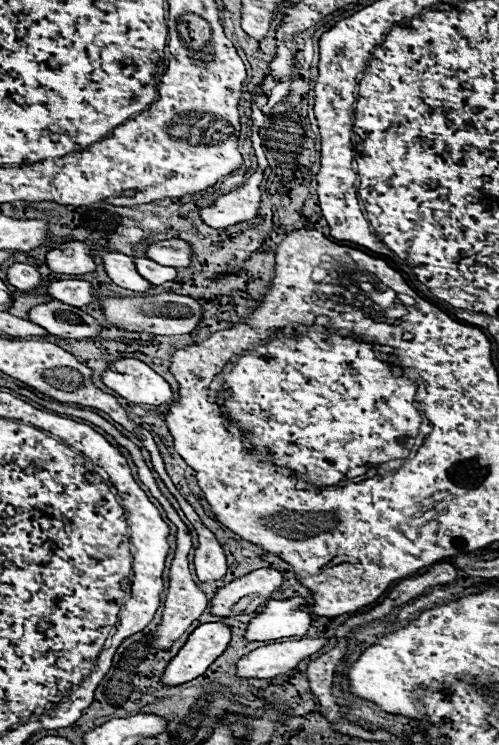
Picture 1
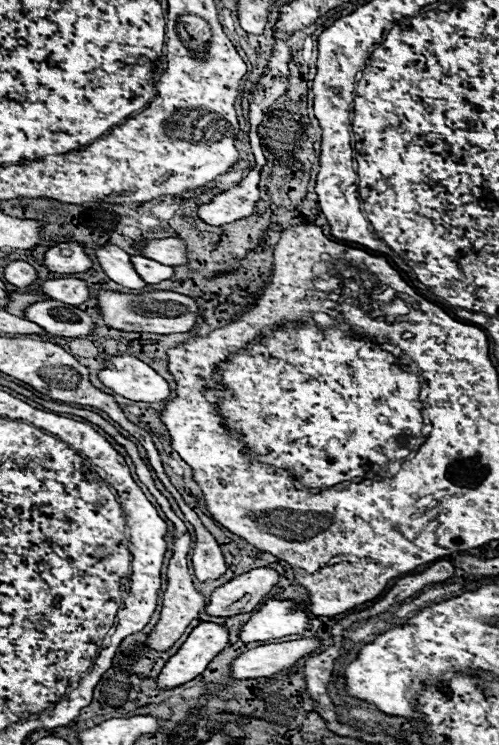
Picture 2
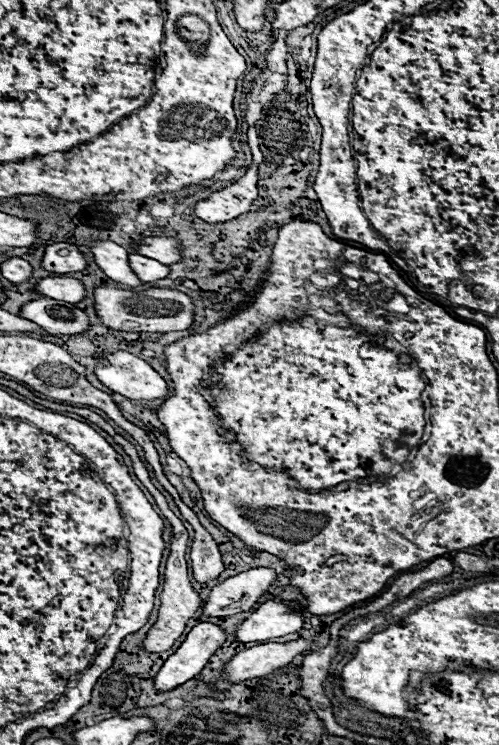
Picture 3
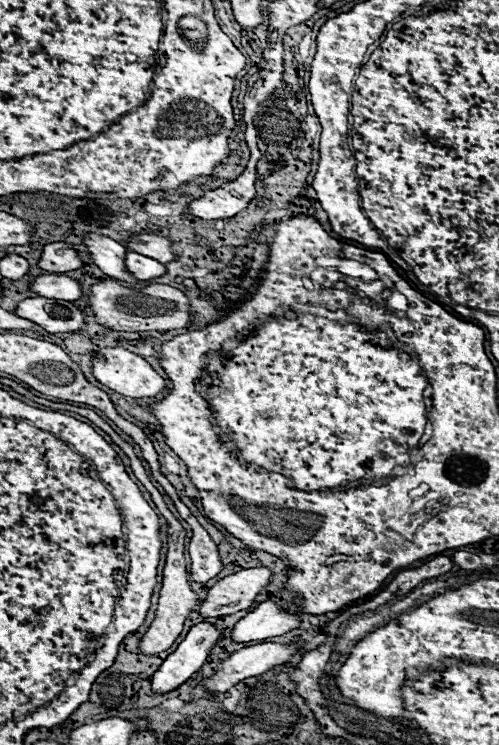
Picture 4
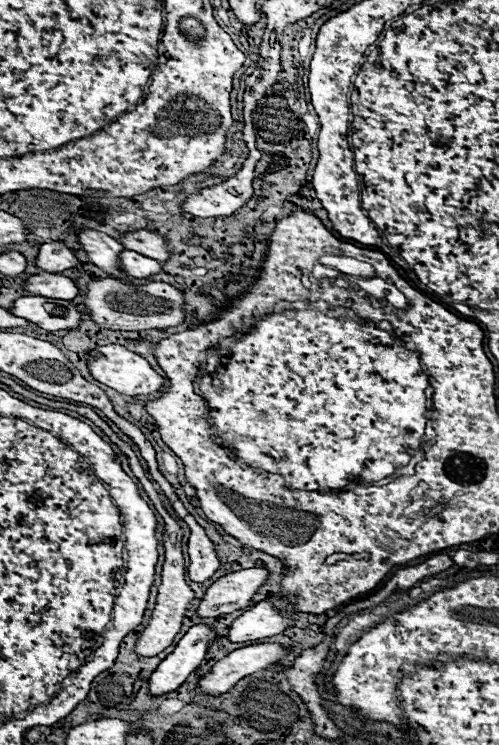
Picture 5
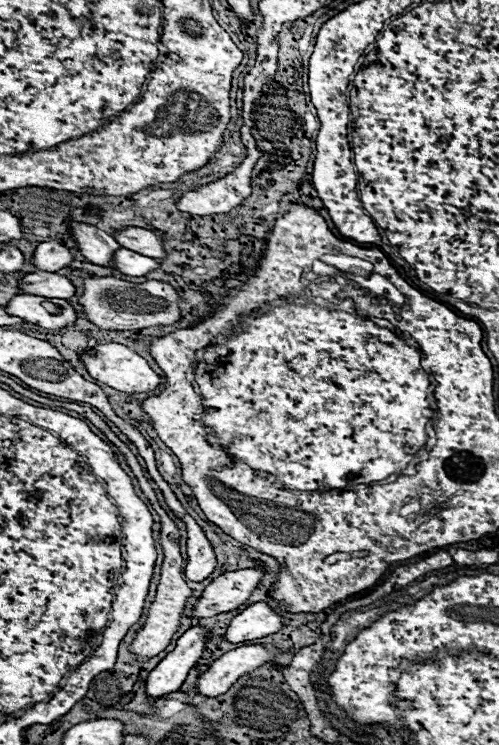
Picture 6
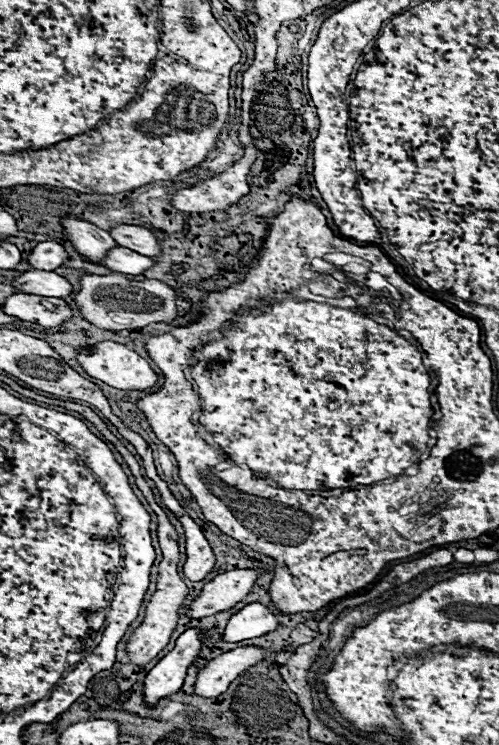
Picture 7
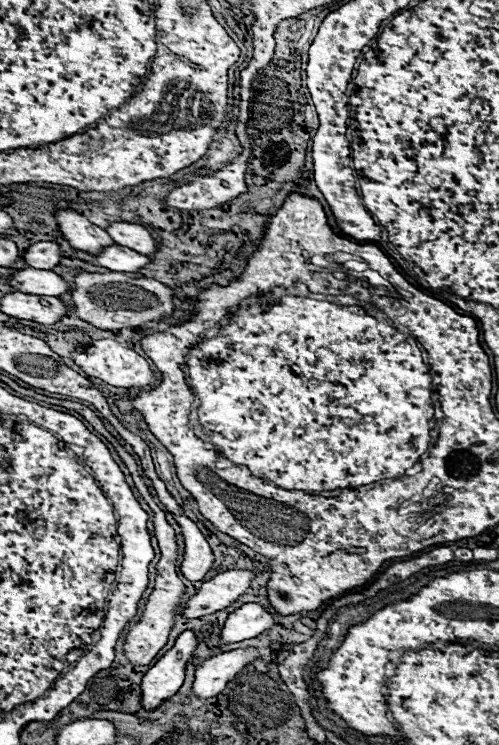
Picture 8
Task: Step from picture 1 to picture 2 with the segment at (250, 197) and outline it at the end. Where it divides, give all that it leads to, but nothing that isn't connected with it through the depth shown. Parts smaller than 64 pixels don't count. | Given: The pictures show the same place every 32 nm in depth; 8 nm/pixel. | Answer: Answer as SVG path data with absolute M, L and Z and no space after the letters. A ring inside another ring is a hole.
M249 132L250 146L255 157L255 166L248 172L246 178L242 178L236 186L228 188L226 192L216 194L208 204L198 206L198 216L212 226L222 226L234 220L240 220L244 216L250 216L254 212L254 206L260 198L258 194L258 182L262 166L266 164L266 158L262 154L260 146L252 146L252 132Z

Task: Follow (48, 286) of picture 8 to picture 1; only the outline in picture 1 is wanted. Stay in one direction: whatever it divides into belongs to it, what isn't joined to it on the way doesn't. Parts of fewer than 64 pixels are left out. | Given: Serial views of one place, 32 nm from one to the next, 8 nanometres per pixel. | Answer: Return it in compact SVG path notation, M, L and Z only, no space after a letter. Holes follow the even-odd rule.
M50 280L44 286L46 286L46 292L54 300L60 300L70 306L80 308L94 300L92 286L90 286L90 282L84 282L84 280Z

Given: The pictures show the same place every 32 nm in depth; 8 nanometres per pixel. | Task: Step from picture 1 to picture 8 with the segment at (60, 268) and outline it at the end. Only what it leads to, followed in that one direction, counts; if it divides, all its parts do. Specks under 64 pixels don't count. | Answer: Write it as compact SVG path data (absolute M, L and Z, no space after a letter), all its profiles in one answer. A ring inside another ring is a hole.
M36 242L24 250L22 258L32 268L52 270L60 262L62 254L60 254L60 248L56 242Z

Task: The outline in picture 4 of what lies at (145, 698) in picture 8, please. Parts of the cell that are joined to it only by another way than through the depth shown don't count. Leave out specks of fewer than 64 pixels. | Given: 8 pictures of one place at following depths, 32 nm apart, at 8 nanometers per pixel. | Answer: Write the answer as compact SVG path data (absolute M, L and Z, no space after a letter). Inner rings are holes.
M196 624L178 644L178 648L162 662L162 666L150 678L152 692L164 694L182 686L194 672L202 668L212 646L224 636L212 624Z

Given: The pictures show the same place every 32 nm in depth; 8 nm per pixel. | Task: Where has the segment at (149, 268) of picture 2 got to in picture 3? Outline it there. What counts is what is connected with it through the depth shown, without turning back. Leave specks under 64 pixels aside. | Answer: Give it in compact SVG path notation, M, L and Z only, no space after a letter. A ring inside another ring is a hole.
M130 254L128 256L128 264L130 264L130 268L136 272L136 276L142 282L156 282L156 280L166 278L170 274L168 266L152 260L152 258L140 256L140 254Z

